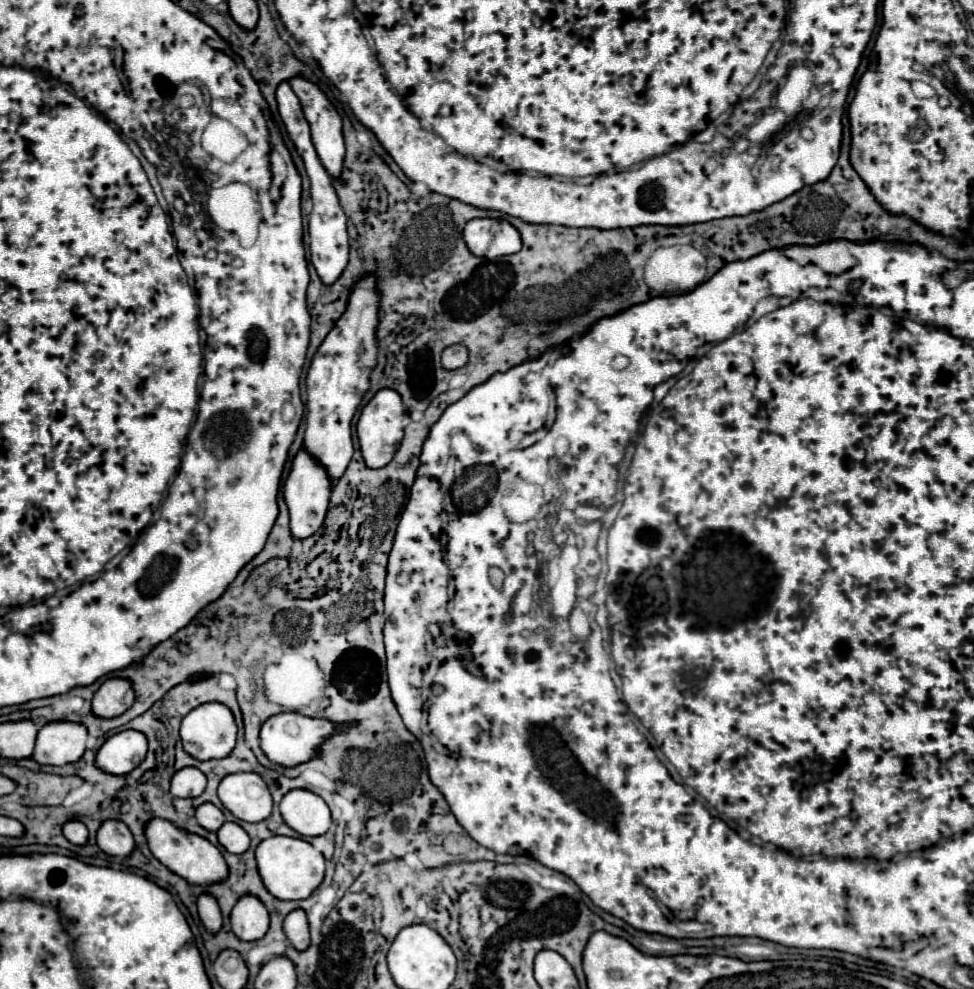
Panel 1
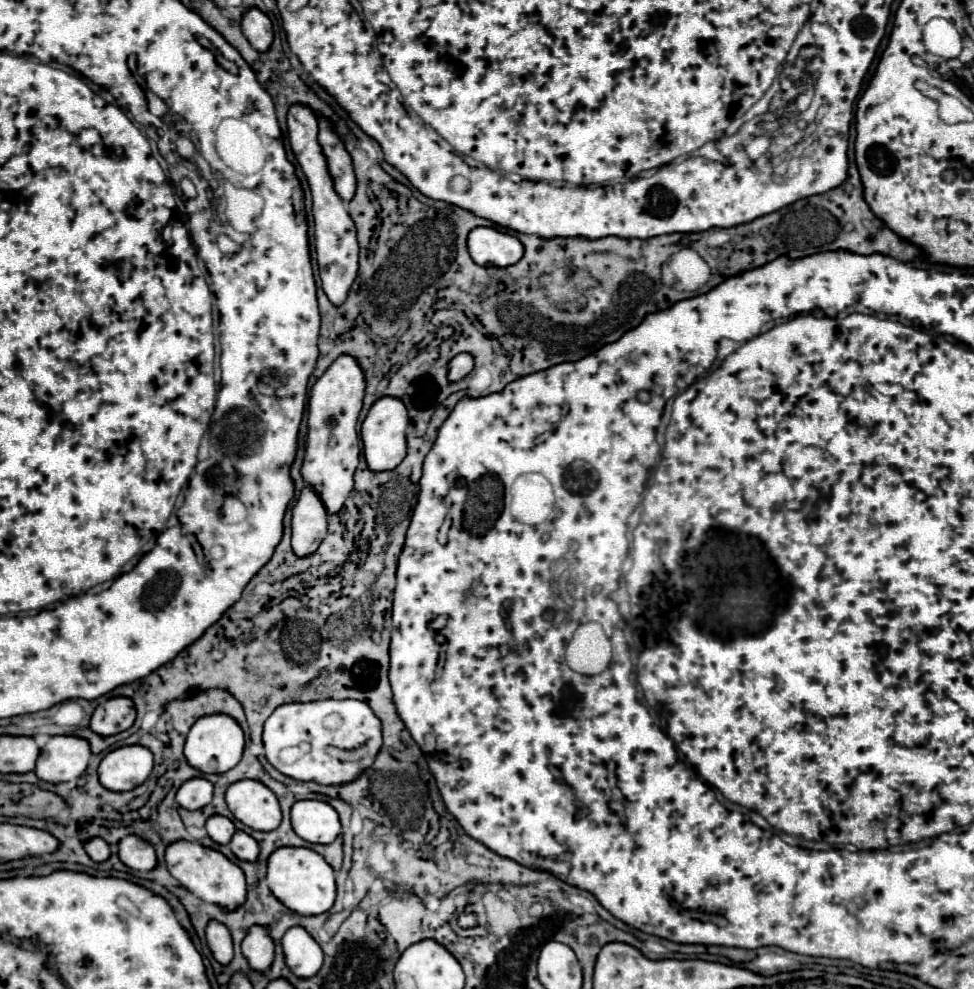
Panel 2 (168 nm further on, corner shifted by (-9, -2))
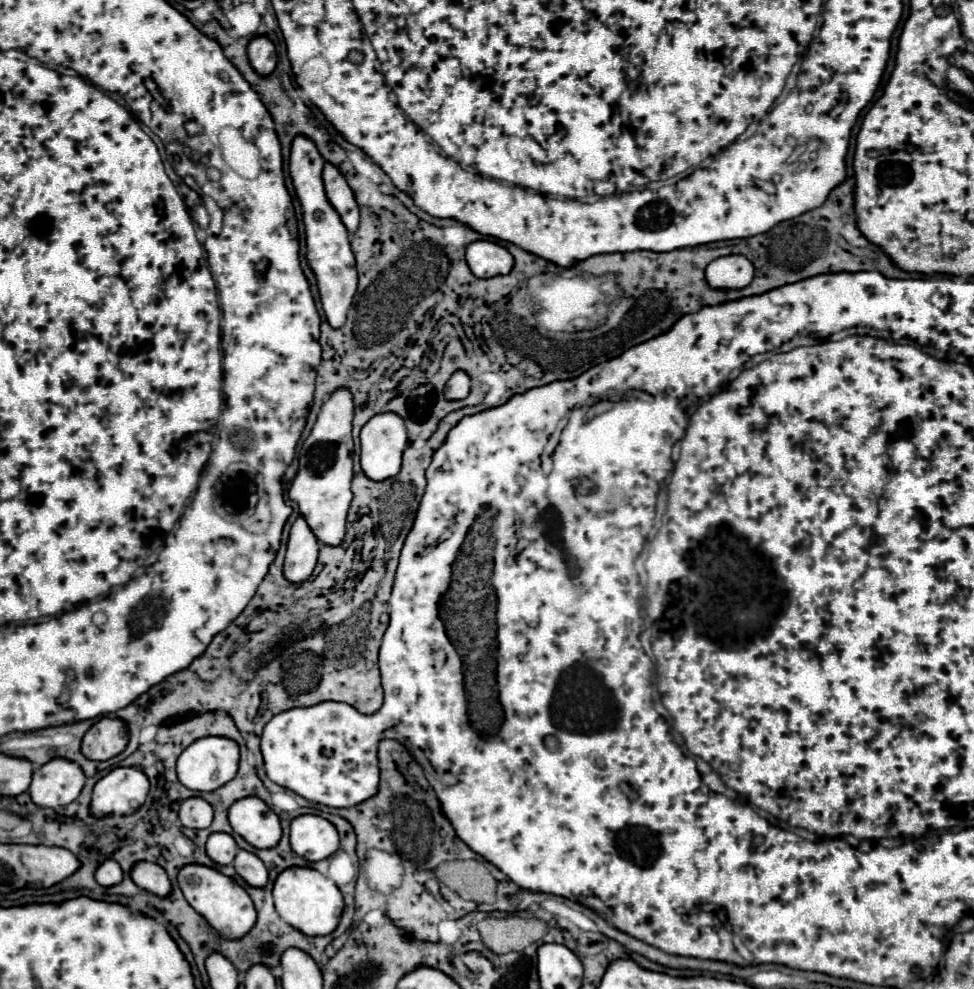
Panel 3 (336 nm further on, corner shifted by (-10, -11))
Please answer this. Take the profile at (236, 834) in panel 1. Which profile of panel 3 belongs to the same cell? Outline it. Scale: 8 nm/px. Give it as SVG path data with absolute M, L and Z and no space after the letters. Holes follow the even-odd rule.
M239 850L235 860L233 860L233 866L237 870L237 874L251 886L255 888L261 888L263 884L267 884L267 868L265 864L259 860L257 854L253 852L247 852L247 850Z

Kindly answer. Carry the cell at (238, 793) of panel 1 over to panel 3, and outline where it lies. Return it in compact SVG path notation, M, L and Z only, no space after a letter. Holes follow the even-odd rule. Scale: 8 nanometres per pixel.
M257 796L237 800L229 808L229 824L255 848L273 848L282 837L277 814Z

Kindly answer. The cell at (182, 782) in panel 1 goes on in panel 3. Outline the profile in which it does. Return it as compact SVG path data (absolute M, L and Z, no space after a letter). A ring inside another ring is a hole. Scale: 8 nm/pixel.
M187 798L181 802L179 820L187 828L209 828L213 820L213 808L203 798Z

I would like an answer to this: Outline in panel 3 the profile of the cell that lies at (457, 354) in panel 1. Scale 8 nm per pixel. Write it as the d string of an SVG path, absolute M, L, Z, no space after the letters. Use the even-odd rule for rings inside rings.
M457 370L457 372L449 378L449 382L447 382L447 386L445 386L445 396L447 396L447 400L465 398L465 396L469 394L469 386L471 386L469 374L463 372L463 370Z

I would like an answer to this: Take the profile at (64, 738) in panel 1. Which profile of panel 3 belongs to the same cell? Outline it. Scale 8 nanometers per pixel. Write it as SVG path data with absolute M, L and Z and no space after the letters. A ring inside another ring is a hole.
M53 758L33 772L29 794L41 808L57 808L71 804L85 784L85 774L79 764L63 758Z

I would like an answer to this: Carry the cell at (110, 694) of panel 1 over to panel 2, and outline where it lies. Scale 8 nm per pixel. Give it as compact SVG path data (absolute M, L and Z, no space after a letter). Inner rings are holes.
M112 697L96 707L90 719L90 729L98 735L118 735L132 727L134 719L134 703L126 697Z

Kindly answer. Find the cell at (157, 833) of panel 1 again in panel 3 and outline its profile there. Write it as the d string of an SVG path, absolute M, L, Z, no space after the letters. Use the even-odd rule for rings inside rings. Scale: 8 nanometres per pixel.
M187 864L177 874L177 884L185 896L185 900L223 936L223 938L239 938L247 934L257 916L255 906L251 904L249 894L229 876L223 876L219 870L203 866L203 864Z

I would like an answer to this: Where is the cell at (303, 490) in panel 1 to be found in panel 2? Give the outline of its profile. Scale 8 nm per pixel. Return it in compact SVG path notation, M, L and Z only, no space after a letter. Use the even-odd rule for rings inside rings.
M304 487L292 509L292 549L296 557L312 555L326 537L328 515L316 491Z

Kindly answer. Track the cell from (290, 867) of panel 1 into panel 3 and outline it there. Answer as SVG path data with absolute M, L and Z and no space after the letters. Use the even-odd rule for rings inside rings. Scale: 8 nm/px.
M305 866L285 868L273 884L273 900L279 916L307 936L323 936L335 930L343 912L343 896L333 880Z

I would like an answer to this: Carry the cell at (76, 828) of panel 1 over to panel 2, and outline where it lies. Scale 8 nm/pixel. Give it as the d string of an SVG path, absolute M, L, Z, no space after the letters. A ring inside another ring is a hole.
M100 837L90 839L90 841L84 845L84 849L86 849L86 853L90 855L90 859L96 861L96 863L102 863L102 861L106 861L106 859L110 857L110 847L108 847L108 843L106 843L104 839L100 839Z

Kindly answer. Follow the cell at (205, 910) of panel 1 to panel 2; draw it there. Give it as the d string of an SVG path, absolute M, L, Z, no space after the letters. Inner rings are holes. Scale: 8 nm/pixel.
M210 921L206 927L206 941L208 941L208 947L210 947L214 959L220 965L228 965L232 961L232 957L234 957L232 937L230 937L230 931L226 929L226 925L222 925L218 921Z

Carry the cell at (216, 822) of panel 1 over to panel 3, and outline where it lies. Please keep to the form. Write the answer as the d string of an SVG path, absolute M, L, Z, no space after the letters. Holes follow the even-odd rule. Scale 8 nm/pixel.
M213 832L207 840L207 856L217 864L231 864L239 846L231 834Z

